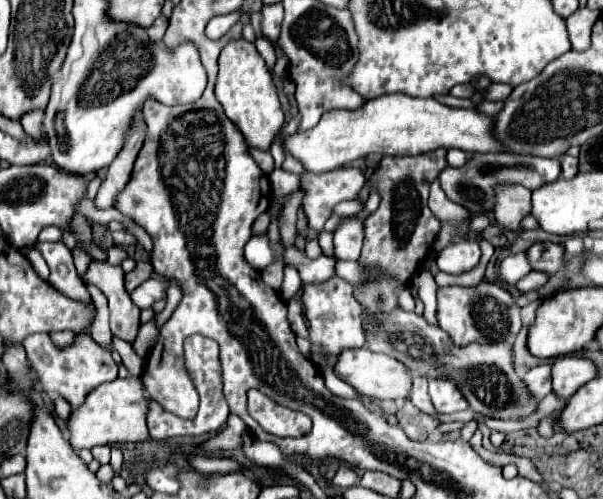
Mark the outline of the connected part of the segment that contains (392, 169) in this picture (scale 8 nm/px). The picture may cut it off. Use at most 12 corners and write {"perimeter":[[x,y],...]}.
{"perimeter":[[442,149],[382,157],[356,197],[364,219],[362,265],[408,283],[442,223],[428,189]]}

